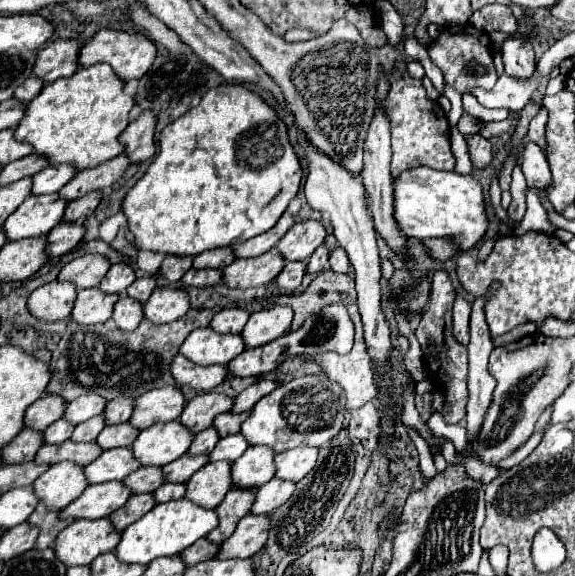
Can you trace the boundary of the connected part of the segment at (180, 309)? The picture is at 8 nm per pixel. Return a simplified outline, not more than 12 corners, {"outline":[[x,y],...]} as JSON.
{"outline":[[157,288],[143,306],[155,324],[179,320],[191,308],[183,288]]}

